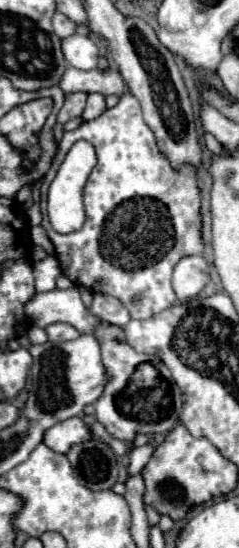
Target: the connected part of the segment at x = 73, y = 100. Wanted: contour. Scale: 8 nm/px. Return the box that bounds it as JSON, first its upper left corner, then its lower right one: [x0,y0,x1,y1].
[55,93,87,141]

